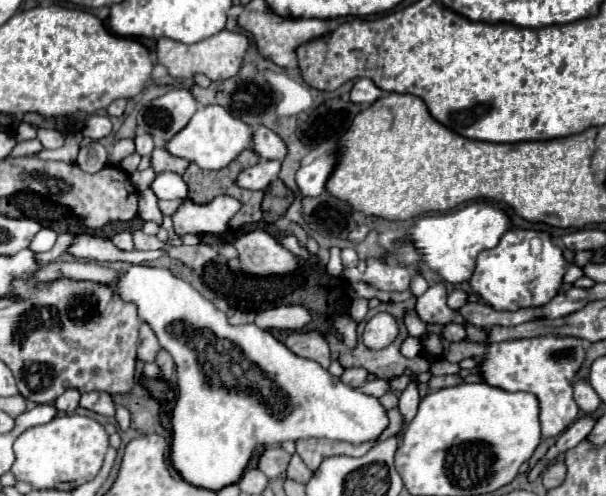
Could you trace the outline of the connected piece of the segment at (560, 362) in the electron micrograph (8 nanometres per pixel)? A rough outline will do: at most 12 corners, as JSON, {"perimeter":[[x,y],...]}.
{"perimeter":[[580,338],[490,344],[482,382],[530,392],[540,442],[578,416],[572,384],[586,360]]}

